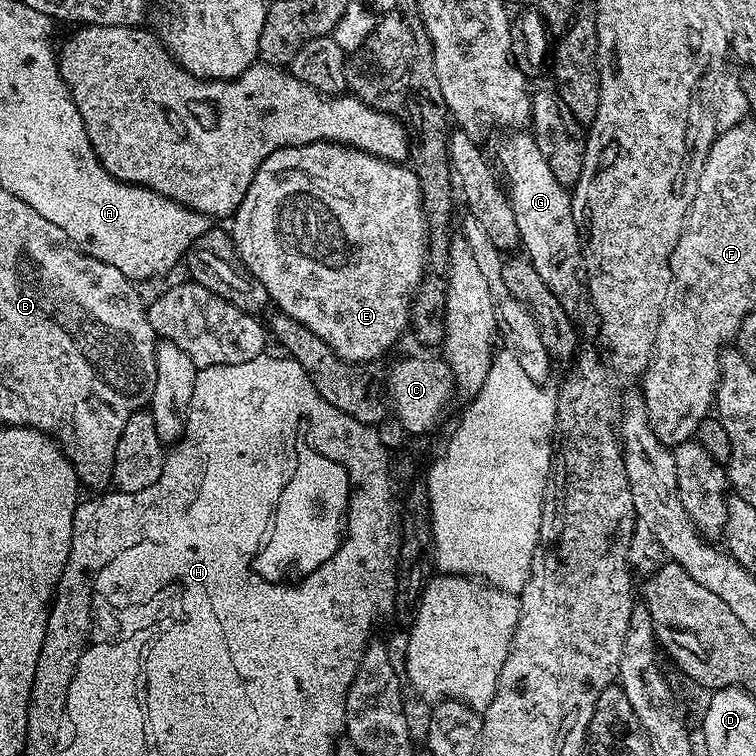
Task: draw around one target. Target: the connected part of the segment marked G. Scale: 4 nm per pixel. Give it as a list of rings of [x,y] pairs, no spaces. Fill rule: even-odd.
[[[516,130],[496,148],[496,160],[506,185],[508,201],[518,222],[518,234],[523,255],[538,270],[542,282],[562,302],[569,314],[575,313],[576,303],[582,300],[582,236],[572,217],[572,197],[569,189],[554,178],[550,166],[538,150],[531,131]]]

